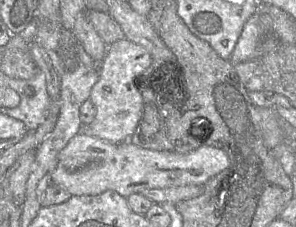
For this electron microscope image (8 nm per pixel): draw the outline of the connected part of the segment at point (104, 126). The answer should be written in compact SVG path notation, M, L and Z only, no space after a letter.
M127 38L108 45L106 55L100 64L99 79L90 94L90 100L96 107L96 115L88 127L88 133L110 143L121 143L130 139L143 109L139 85L143 87L144 82L148 85L150 81L154 84L153 79L145 79L140 83L151 65L152 57L146 48Z

